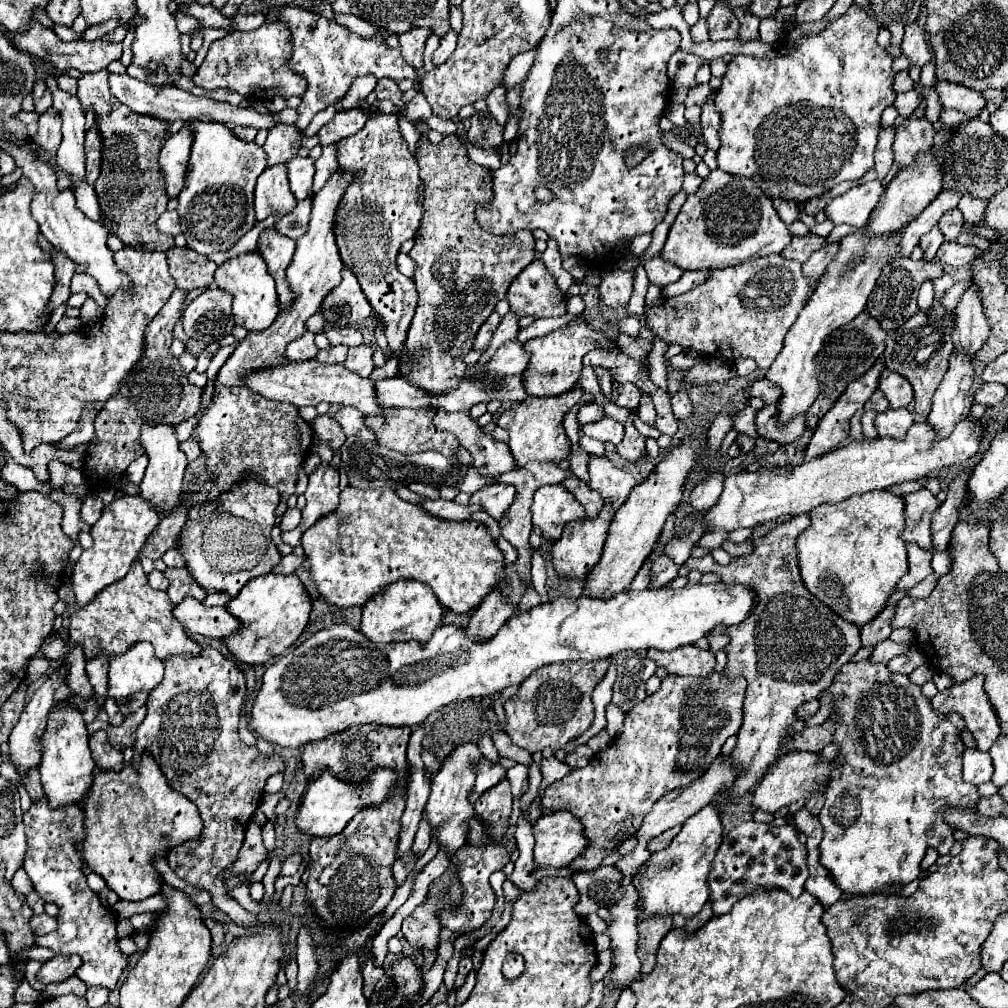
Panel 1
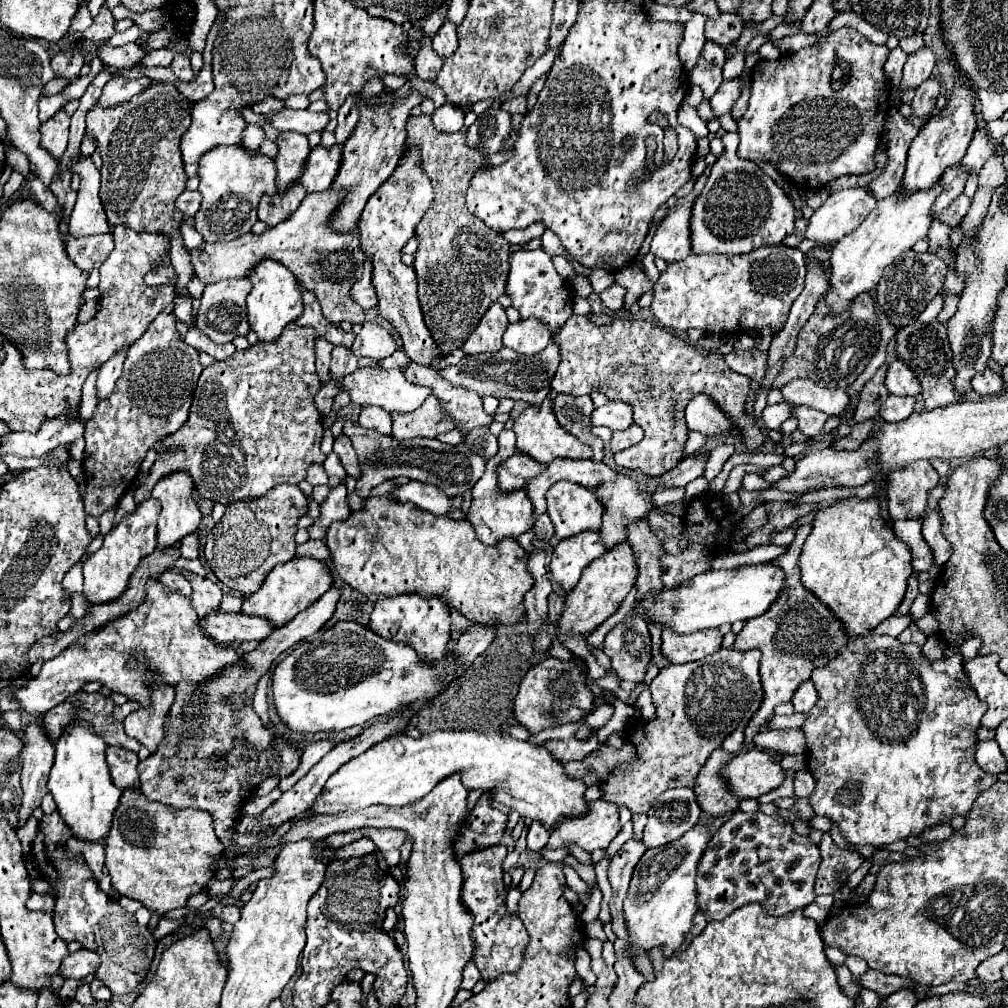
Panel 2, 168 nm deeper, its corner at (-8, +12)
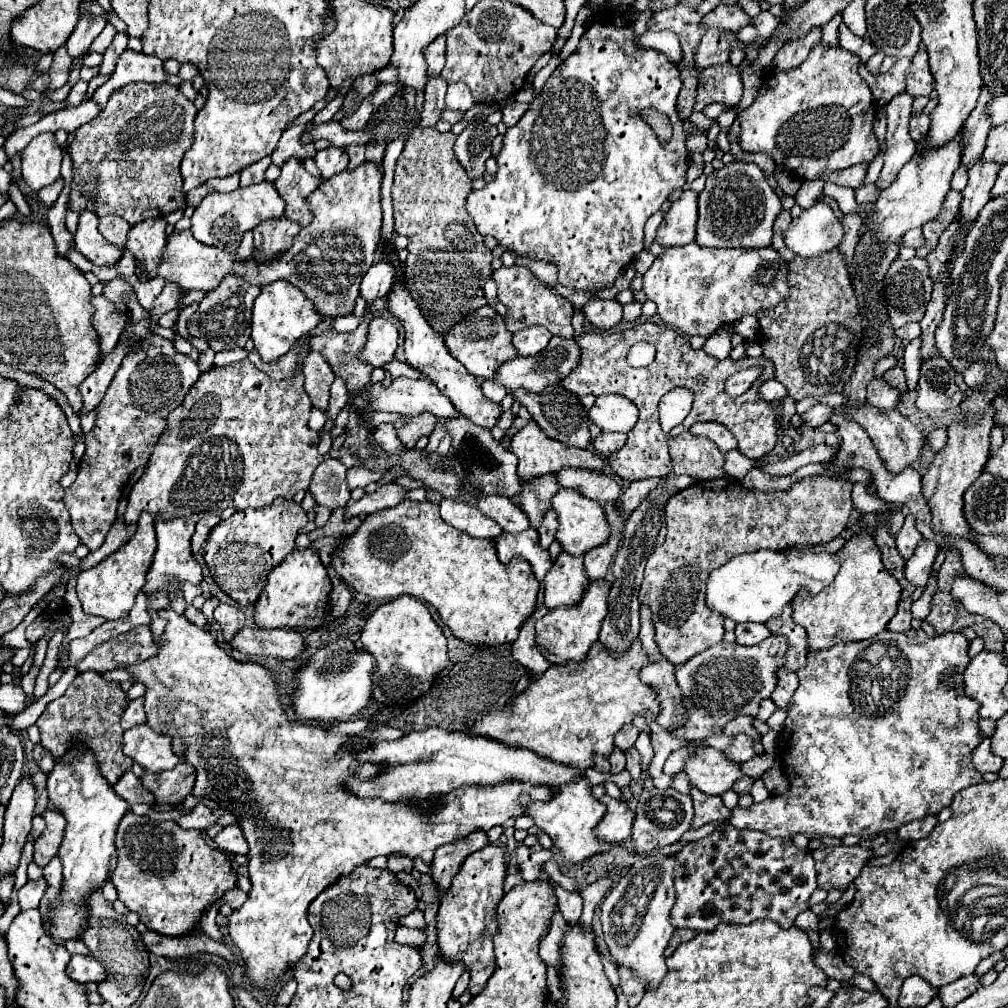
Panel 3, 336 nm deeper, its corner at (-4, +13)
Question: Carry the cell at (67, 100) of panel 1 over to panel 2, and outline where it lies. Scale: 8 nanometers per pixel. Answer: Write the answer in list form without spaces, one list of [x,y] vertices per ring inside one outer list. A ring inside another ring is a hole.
[[[78,158],[70,164],[70,168],[80,174],[80,190],[76,206],[70,214],[68,228],[74,238],[92,236],[92,234],[106,234],[110,232],[98,190],[100,190],[100,172],[94,168],[90,158]]]

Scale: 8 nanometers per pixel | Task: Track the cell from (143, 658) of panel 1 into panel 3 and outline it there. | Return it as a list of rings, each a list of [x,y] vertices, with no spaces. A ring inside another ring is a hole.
[[[134,725],[124,731],[124,753],[152,773],[172,769],[182,761],[172,751],[172,739],[148,729],[148,725]]]

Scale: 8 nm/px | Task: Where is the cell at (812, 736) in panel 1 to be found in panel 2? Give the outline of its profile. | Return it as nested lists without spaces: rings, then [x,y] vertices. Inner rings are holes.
[[[764,730],[756,736],[756,748],[778,754],[804,754],[806,738],[802,730]]]

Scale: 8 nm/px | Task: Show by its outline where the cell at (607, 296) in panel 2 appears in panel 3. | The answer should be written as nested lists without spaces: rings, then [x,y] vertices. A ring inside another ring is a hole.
[[[594,299],[582,311],[598,329],[610,329],[622,319],[622,303],[618,299]]]

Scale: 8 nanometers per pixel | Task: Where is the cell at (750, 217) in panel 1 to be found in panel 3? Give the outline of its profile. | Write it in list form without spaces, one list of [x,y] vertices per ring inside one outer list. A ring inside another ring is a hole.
[[[732,161],[708,175],[706,187],[698,195],[696,243],[700,247],[768,247],[772,227],[782,211],[782,201],[768,185],[756,163]]]

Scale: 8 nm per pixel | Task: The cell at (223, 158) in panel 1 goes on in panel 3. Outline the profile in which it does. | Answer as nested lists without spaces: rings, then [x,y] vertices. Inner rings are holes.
[[[262,181],[262,183],[248,185],[248,187],[238,187],[230,193],[220,193],[220,191],[208,193],[202,199],[202,203],[194,209],[192,233],[202,243],[216,245],[216,247],[222,247],[234,253],[240,247],[242,235],[246,231],[254,229],[262,219],[282,217],[282,215],[284,215],[284,201],[278,195],[274,183]]]

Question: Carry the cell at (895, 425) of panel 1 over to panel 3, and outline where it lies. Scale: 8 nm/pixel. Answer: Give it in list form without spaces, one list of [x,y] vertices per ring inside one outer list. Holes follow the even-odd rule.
[[[872,379],[868,385],[868,403],[880,411],[894,411],[900,403],[900,391],[884,383],[884,379]]]

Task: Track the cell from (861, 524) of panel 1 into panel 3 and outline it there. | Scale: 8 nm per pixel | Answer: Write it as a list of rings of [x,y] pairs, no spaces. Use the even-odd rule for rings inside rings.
[[[860,527],[836,555],[842,567],[834,581],[818,595],[808,595],[808,589],[802,589],[792,605],[794,621],[808,631],[808,647],[814,651],[834,647],[836,643],[876,637],[896,615],[902,593],[898,579],[884,569],[882,553],[866,527]]]

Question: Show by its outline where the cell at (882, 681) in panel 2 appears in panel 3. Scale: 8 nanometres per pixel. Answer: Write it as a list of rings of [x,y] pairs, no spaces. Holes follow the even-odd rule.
[[[910,629],[906,633],[892,633],[882,631],[880,635],[864,641],[850,641],[850,643],[838,643],[826,651],[810,651],[808,663],[802,667],[796,675],[800,679],[800,685],[792,697],[792,705],[788,709],[788,717],[784,721],[784,731],[778,737],[778,753],[782,755],[784,773],[790,779],[790,793],[786,795],[770,795],[766,801],[752,805],[750,809],[736,807],[732,811],[730,823],[740,829],[756,829],[764,831],[770,837],[792,837],[794,833],[804,833],[810,837],[844,837],[844,835],[856,835],[860,839],[884,835],[886,831],[896,831],[900,825],[906,825],[914,819],[924,819],[928,815],[938,815],[940,809],[948,807],[958,791],[964,787],[976,785],[984,781],[982,773],[976,771],[972,763],[972,749],[982,741],[982,733],[978,729],[978,703],[974,699],[968,699],[964,695],[964,669],[968,665],[968,639],[962,633],[944,633],[936,637],[928,637],[922,629]]]

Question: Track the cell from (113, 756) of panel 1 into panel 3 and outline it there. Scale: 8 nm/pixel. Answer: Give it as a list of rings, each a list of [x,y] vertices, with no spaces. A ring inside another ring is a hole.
[[[124,773],[114,783],[114,791],[128,803],[154,803],[152,793],[148,793],[148,789],[144,789],[144,785],[140,785],[140,781],[134,773]]]

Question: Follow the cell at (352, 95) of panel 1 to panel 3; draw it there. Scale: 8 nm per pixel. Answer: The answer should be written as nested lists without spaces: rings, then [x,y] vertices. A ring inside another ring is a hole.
[[[350,145],[350,147],[344,147],[344,151],[350,157],[348,169],[356,169],[358,165],[364,163],[364,145]]]

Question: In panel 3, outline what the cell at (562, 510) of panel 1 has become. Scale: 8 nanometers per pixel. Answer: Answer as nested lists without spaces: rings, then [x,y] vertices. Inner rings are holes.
[[[560,489],[554,497],[552,497],[552,509],[558,513],[558,531],[556,531],[556,541],[562,545],[564,551],[572,553],[572,555],[584,555],[588,549],[592,549],[594,545],[602,545],[608,535],[608,523],[604,517],[604,509],[600,503],[584,497],[580,491],[576,489]]]

